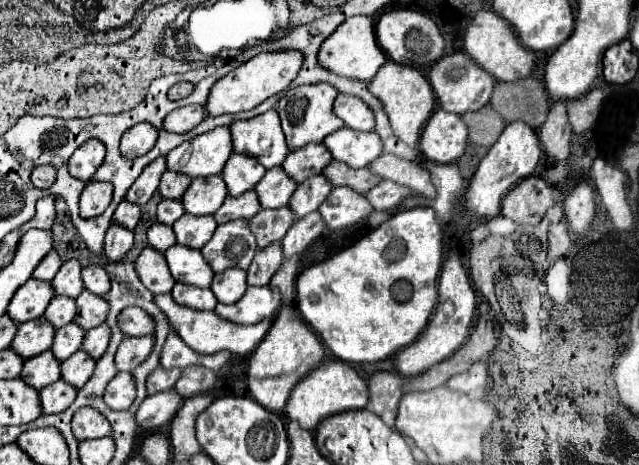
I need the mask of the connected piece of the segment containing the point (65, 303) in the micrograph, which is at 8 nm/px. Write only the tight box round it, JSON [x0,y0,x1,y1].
[44,296,76,328]

